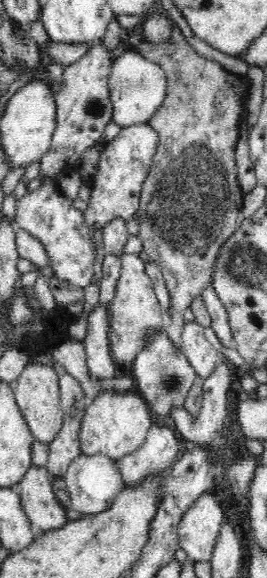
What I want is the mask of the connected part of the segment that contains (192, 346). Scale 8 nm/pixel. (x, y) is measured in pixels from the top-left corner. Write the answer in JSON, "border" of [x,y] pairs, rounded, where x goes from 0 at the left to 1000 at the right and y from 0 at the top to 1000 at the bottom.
{"border":[[[730,554],[697,559],[682,576],[682,609],[749,656],[764,657],[809,638],[828,616],[764,580],[768,567]]]}

